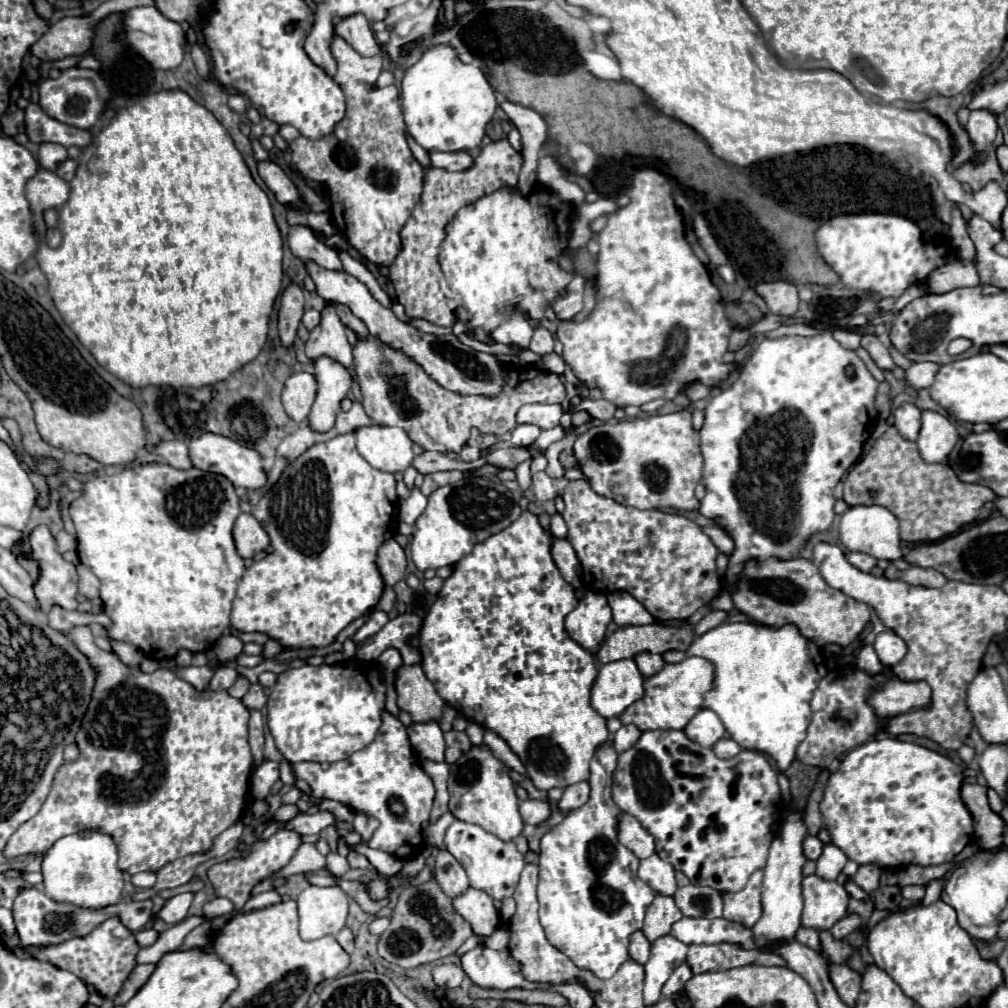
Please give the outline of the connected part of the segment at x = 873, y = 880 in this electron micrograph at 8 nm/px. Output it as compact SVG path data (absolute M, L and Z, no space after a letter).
M860 865L858 873L852 877L854 883L858 887L862 887L866 893L872 893L874 889L878 889L878 881L880 881L882 869L878 865Z

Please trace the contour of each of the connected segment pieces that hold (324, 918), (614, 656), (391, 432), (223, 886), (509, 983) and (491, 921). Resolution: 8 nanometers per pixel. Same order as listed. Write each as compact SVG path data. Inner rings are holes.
M308 885L296 901L300 913L300 937L306 941L336 935L346 925L348 895L338 885Z
M660 623L650 625L626 625L608 635L598 651L598 663L610 663L618 659L634 657L642 651L666 653L666 651L686 651L694 641L692 627L670 627Z
M360 427L356 431L356 449L372 467L388 473L406 471L414 457L410 437L398 427Z
M278 829L268 839L256 839L244 857L236 857L236 859L228 859L228 861L212 865L206 873L208 873L208 879L214 887L216 897L230 899L234 903L234 909L240 911L244 907L244 903L248 901L252 887L258 885L260 881L272 877L276 871L280 871L294 857L294 853L298 851L300 845L302 845L300 833L290 831L290 829Z
M478 945L472 951L462 955L462 969L480 987L492 987L492 989L544 987L544 989L552 989L550 985L538 985L538 983L526 981L520 973L520 965L512 959L512 955L508 951L492 951L492 949Z
M468 887L458 899L452 899L452 905L472 925L476 935L492 935L500 923L500 913L486 891Z

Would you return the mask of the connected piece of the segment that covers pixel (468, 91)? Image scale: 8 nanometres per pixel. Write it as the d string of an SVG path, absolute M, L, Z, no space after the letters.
M438 43L438 47L428 47L422 55L422 59L406 69L406 77L402 79L402 109L404 109L404 123L408 133L414 137L414 141L424 147L426 151L468 151L482 145L482 137L486 133L488 121L494 117L494 111L498 107L494 89L490 87L486 75L480 67L464 65L456 51L448 43Z

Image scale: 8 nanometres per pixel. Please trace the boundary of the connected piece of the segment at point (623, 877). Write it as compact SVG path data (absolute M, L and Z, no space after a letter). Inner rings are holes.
M612 741L602 743L594 759L590 761L590 801L570 811L560 825L550 829L541 839L539 853L538 901L540 901L540 923L546 939L572 959L574 965L592 971L600 979L610 979L616 969L628 959L628 937L642 929L642 921L648 905L654 899L654 891L638 879L638 857L618 841L618 817L622 811L612 799L612 773L616 769L618 753Z

